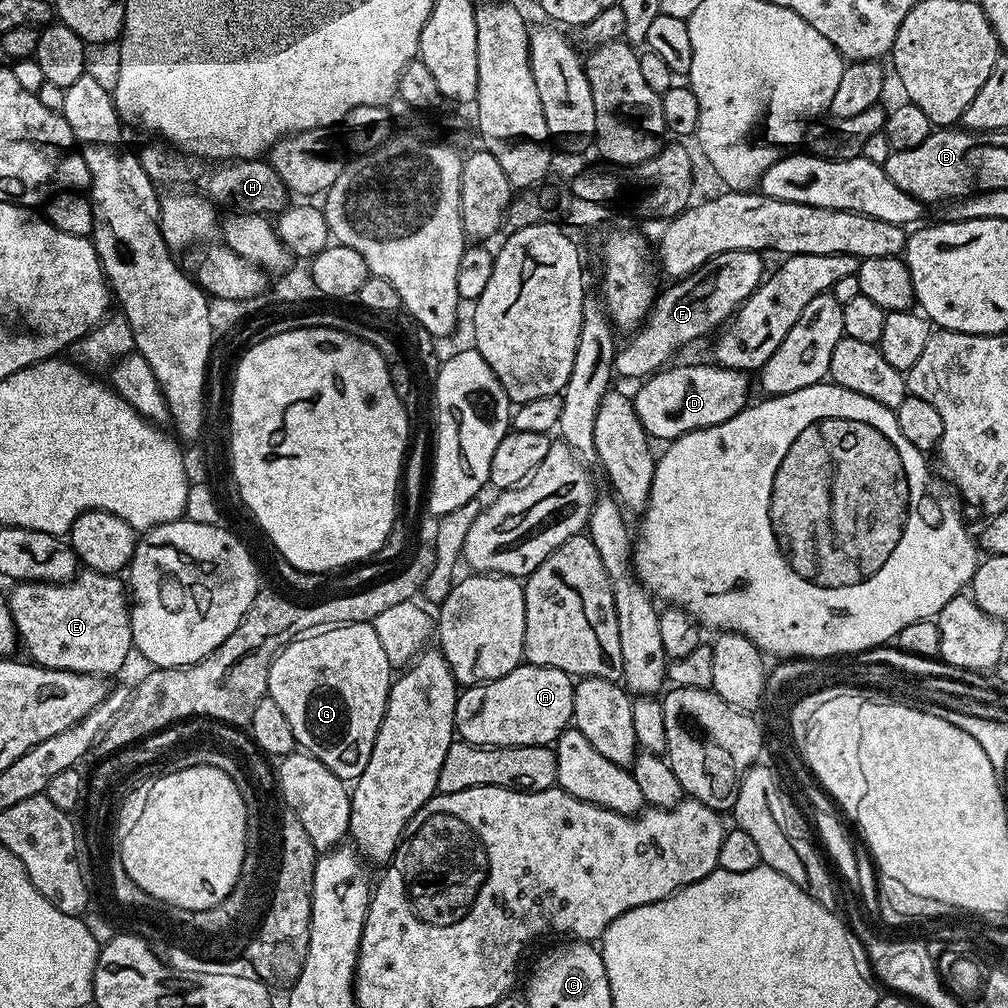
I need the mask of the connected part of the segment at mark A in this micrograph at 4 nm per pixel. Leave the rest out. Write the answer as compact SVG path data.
M522 662L510 674L502 674L502 678L494 678L485 684L474 684L465 687L456 697L456 727L455 735L465 744L477 744L483 748L517 748L518 746L538 746L539 744L555 745L556 739L572 724L572 711L574 710L574 680L562 670L554 670L550 666L534 666Z

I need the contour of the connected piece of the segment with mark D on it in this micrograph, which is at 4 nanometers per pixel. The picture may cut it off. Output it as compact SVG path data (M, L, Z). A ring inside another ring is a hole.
M680 364L677 368L665 366L659 372L652 373L639 385L632 396L632 405L653 441L671 442L679 436L690 434L710 426L718 426L734 414L748 407L754 384L749 373L733 368L724 368L721 364Z

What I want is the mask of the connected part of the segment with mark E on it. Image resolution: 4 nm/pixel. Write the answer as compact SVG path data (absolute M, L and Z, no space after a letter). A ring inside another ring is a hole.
M80 570L67 584L39 584L33 580L17 583L13 587L16 589L7 593L8 605L19 643L28 651L27 659L42 668L81 672L83 676L114 675L134 652L130 596L125 581L120 579L116 574Z

